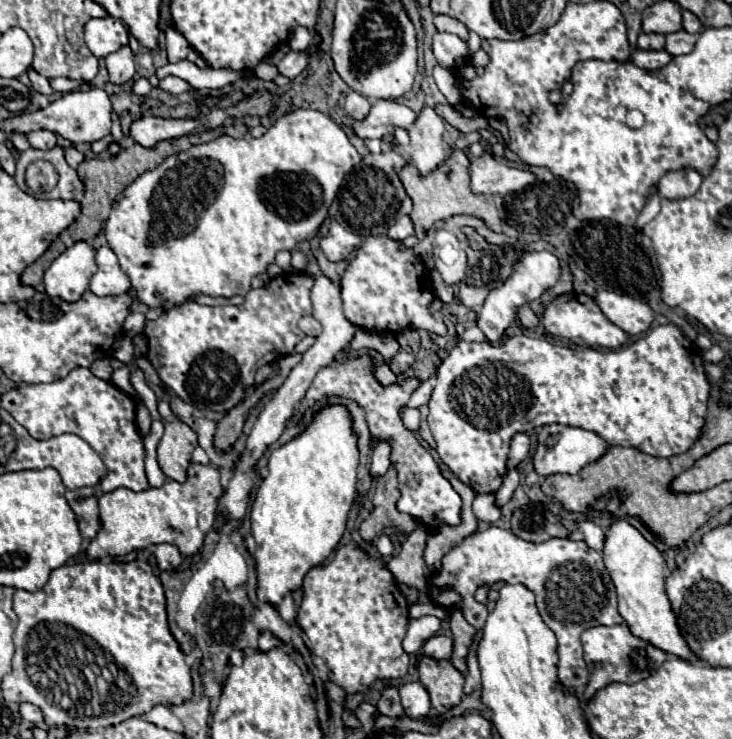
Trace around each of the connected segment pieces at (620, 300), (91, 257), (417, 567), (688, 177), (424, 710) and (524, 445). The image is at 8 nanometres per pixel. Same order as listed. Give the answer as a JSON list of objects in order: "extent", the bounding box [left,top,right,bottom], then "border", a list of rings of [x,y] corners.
[{"extent":[593,290,653,336],"border":[[[597,290],[593,300],[597,302],[605,318],[619,326],[623,332],[627,332],[629,336],[645,332],[653,322],[653,310],[639,300],[631,300],[631,296]]]},{"extent":[45,242,95,302],"border":[[[77,242],[45,270],[45,292],[65,302],[77,302],[95,272],[95,250],[87,242]]]},{"extent":[387,524,429,602],"border":[[[419,524],[403,542],[401,552],[387,562],[387,568],[391,568],[391,572],[399,584],[413,586],[421,592],[421,602],[429,602],[429,596],[427,596],[429,572],[427,572],[427,564],[423,560],[427,536],[429,536],[429,528]]]},{"extent":[659,172,703,200],"border":[[[669,172],[659,180],[659,198],[663,200],[683,200],[693,196],[703,178],[697,172]]]},{"extent":[399,682,431,720],"border":[[[409,682],[399,688],[401,694],[401,704],[405,710],[405,716],[413,720],[423,720],[431,712],[429,704],[429,694],[419,682]]]},{"extent":[507,434,529,466],"border":[[[515,434],[513,440],[511,440],[511,452],[509,452],[507,466],[519,464],[527,454],[529,454],[529,438],[527,438],[527,434]]]}]

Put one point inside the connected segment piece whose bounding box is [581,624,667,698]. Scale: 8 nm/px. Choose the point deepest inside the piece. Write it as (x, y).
(615, 654)

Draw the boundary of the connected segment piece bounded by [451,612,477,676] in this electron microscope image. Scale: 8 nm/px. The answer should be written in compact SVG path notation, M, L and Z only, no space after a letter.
M451 612L451 630L453 630L453 640L455 640L451 664L465 676L467 674L467 654L469 654L469 648L473 644L477 630L471 624L467 624L459 616L459 612Z

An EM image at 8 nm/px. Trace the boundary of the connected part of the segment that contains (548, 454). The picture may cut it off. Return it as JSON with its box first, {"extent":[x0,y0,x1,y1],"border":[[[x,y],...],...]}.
{"extent":[533,424,607,476],"border":[[[547,424],[539,432],[539,444],[537,444],[537,452],[533,456],[535,472],[541,476],[577,474],[585,464],[599,460],[605,454],[605,450],[607,450],[607,442],[591,430],[577,428],[577,426],[565,426],[565,424]]]}

